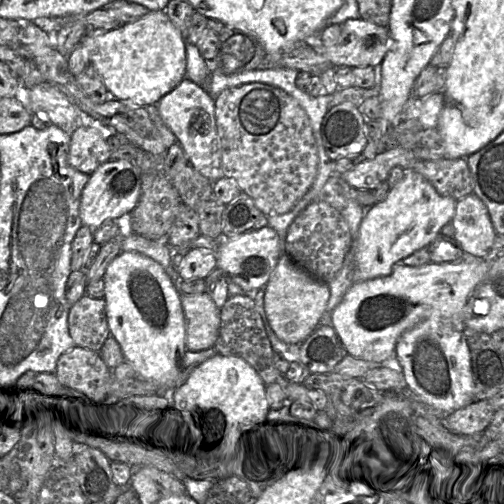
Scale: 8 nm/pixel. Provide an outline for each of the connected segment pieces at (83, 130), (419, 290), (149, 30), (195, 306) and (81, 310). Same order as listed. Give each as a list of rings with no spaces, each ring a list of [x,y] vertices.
[[[98,125],[79,126],[71,133],[71,141],[68,151],[68,163],[74,169],[91,175],[101,164],[110,160],[111,149],[105,141],[106,131]]]
[[[465,256],[458,262],[435,263],[421,266],[409,266],[397,263],[392,272],[383,277],[354,282],[343,300],[331,313],[331,325],[350,356],[374,362],[384,363],[395,357],[396,344],[408,330],[431,317],[438,316],[461,326],[462,311],[469,296],[484,280],[489,270],[489,259]]]
[[[150,11],[134,22],[122,24],[111,30],[88,32],[81,43],[89,51],[89,64],[102,78],[110,97],[132,101],[139,106],[156,105],[173,90],[186,75],[186,37],[169,19],[165,11]]]
[[[207,293],[182,296],[186,325],[186,348],[198,352],[214,345],[219,336],[220,309]]]
[[[84,295],[70,307],[68,327],[76,346],[100,352],[110,336],[105,300]]]

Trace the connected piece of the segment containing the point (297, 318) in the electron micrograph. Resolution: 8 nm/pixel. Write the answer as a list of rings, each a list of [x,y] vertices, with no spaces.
[[[282,253],[264,290],[267,319],[277,337],[289,344],[301,344],[318,327],[330,297],[328,284],[310,275],[289,255]]]

